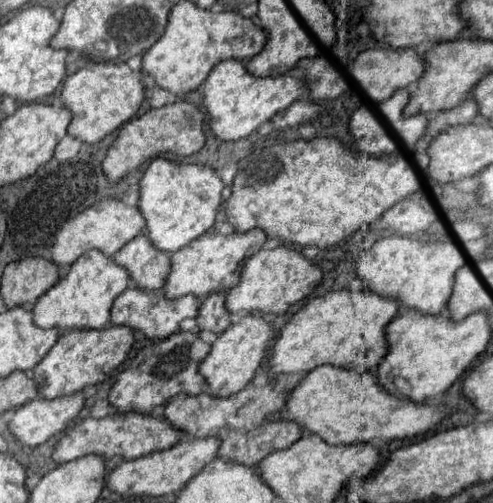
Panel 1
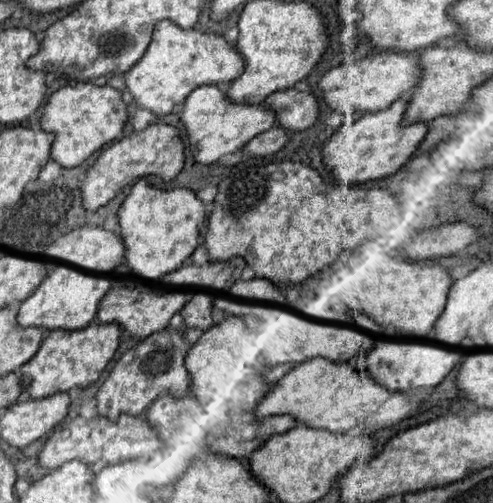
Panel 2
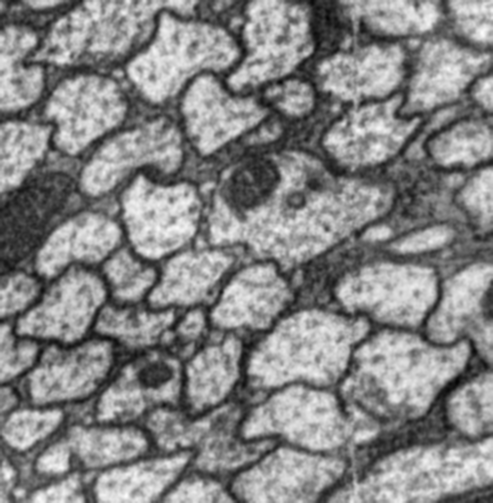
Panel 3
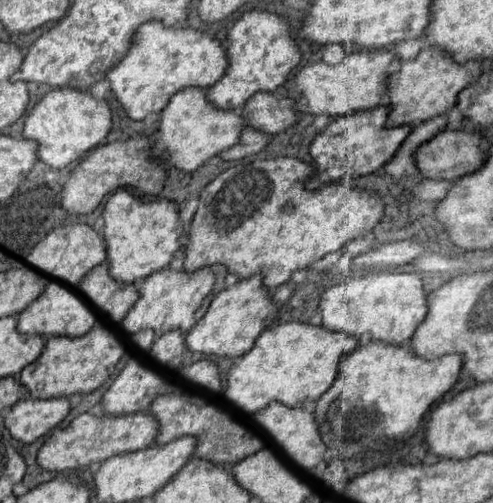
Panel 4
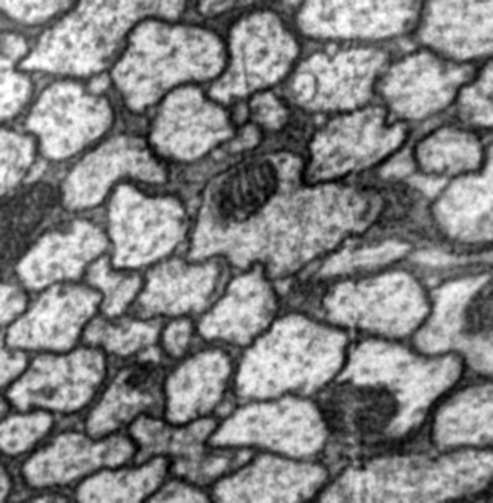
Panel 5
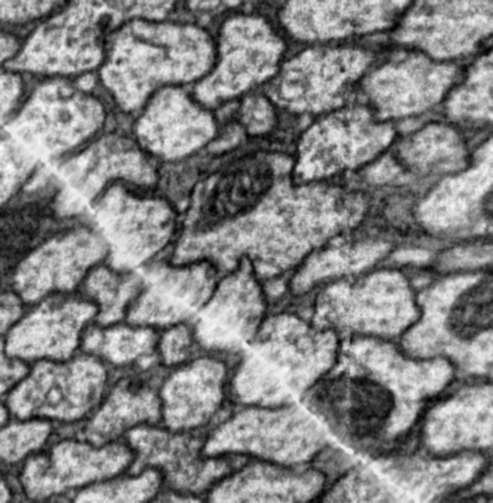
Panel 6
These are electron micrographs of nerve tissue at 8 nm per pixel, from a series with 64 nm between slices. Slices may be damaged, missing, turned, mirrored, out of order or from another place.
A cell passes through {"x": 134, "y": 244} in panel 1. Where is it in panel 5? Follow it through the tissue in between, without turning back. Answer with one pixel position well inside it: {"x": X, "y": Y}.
{"x": 119, "y": 289}

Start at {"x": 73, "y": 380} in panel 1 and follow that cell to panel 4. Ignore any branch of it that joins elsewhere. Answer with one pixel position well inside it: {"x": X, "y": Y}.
{"x": 69, "y": 368}

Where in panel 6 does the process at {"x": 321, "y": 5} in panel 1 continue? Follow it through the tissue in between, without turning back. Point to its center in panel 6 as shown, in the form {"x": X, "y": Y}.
{"x": 248, "y": 51}

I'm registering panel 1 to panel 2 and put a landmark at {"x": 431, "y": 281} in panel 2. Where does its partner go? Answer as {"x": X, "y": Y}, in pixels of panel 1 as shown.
{"x": 439, "y": 265}

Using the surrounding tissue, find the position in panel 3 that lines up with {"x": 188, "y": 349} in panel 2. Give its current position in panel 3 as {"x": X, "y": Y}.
{"x": 191, "y": 358}

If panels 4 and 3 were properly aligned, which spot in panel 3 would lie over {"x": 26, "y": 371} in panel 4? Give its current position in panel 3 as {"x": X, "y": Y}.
{"x": 17, "y": 381}

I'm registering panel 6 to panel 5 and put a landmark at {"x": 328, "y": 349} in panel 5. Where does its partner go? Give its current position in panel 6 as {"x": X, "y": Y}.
{"x": 324, "y": 345}

